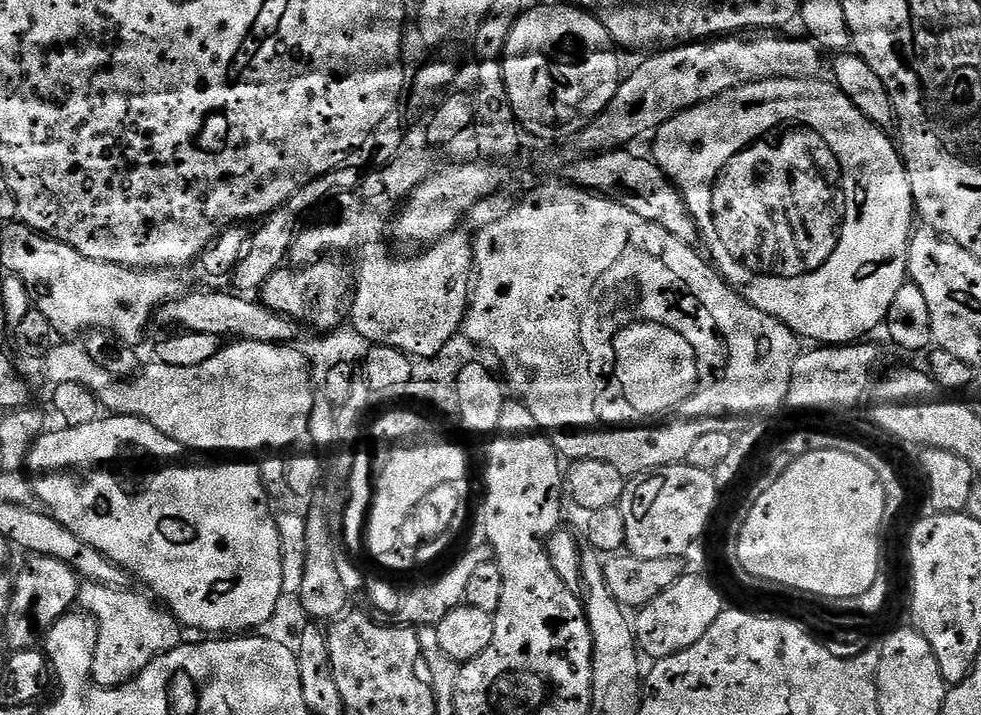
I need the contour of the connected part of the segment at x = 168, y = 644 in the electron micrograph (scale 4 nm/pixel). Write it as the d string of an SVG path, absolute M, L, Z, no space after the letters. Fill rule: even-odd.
M81 583L79 607L84 607L81 609L96 621L98 630L91 683L97 684L99 688L117 688L128 683L151 660L163 652L180 647L182 643L182 625L174 619L172 613L147 595L139 596L132 591L128 588L111 588L105 584Z

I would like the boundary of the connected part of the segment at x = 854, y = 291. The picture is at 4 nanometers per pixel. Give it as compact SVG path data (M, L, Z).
M820 78L759 80L724 92L704 104L679 112L674 118L670 118L670 122L657 128L654 133L656 141L652 144L650 156L683 196L696 223L696 229L700 231L703 247L708 247L707 255L716 271L723 276L724 283L743 300L750 302L750 306L762 310L762 314L778 318L778 322L795 332L797 337L805 341L816 340L812 342L820 346L839 346L863 341L867 332L874 331L879 324L881 327L887 321L888 311L898 290L902 290L908 280L908 242L914 235L914 209L910 178L906 174L899 147L894 143L893 137L891 140L885 129L869 122L835 83L823 84L822 81Z

